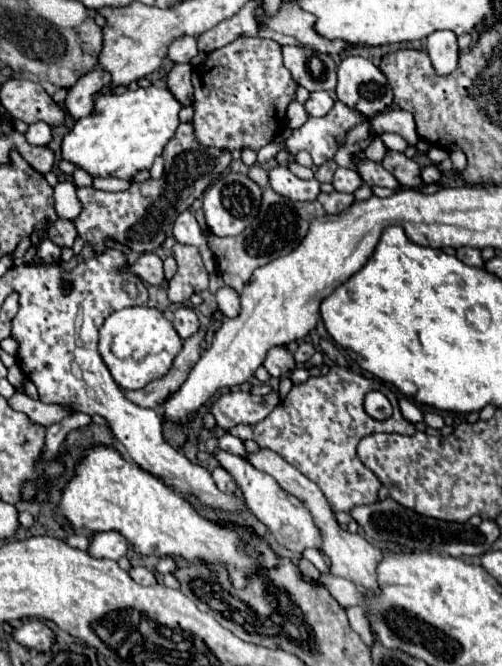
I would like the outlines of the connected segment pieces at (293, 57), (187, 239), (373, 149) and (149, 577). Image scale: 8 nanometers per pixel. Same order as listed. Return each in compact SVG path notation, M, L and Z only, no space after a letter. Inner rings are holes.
M281 47L281 53L295 83L307 91L335 91L337 65L327 53L307 47Z
M183 211L177 215L175 219L175 225L173 225L173 237L183 243L183 245L193 245L199 249L201 257L203 257L203 263L205 263L205 269L209 273L215 273L217 267L215 267L215 255L207 243L207 233L199 227L197 219L193 217L191 211Z
M377 137L377 141L373 141L363 153L365 153L365 157L367 159L371 159L371 161L381 161L383 159L383 155L385 155L385 145L383 145L383 141Z
M131 567L129 569L129 577L133 579L133 581L137 581L139 585L149 585L149 583L157 583L157 579L155 579L155 575L149 571L149 569L145 569L145 567Z

